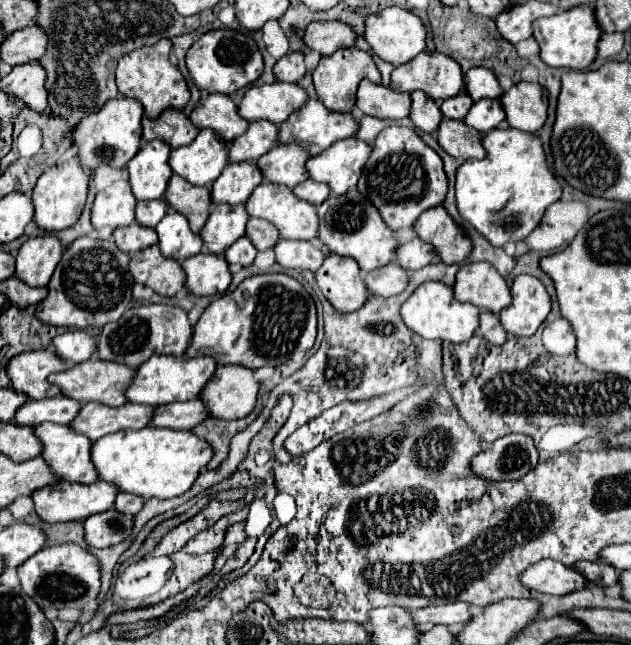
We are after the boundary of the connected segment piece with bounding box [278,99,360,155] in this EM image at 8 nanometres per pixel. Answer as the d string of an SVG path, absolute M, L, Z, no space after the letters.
M308 99L304 107L294 111L282 125L280 125L280 139L278 143L300 143L310 155L318 155L328 149L332 143L340 139L354 137L358 131L358 119L352 113L336 113L328 111L320 99Z

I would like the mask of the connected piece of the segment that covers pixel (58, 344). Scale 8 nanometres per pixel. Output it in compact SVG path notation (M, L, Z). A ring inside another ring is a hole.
M68 331L54 339L54 349L64 361L74 365L88 361L96 353L96 339L88 331Z

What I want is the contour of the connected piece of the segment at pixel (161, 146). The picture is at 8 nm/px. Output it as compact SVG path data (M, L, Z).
M164 141L142 143L136 157L126 167L136 199L160 199L164 195L168 179L172 177L168 163L170 151Z

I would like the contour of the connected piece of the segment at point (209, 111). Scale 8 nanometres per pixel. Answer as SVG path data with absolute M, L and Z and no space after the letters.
M202 95L190 119L200 129L214 129L224 141L234 141L248 129L248 121L238 115L238 107L228 95Z

